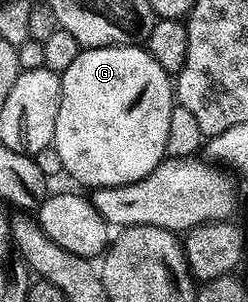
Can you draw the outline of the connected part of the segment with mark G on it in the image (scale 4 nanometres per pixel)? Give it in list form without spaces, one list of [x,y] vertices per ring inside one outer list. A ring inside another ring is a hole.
[[[145,46],[133,47],[87,47],[79,50],[76,61],[68,65],[68,69],[61,72],[62,96],[60,97],[60,113],[56,113],[56,129],[54,130],[53,146],[56,153],[60,153],[62,170],[71,175],[78,183],[87,183],[87,188],[119,187],[132,181],[140,181],[152,169],[156,169],[163,159],[167,158],[166,146],[168,145],[169,125],[172,122],[172,111],[176,106],[176,87],[172,76],[164,69],[160,69],[160,61],[156,61],[146,50]]]

